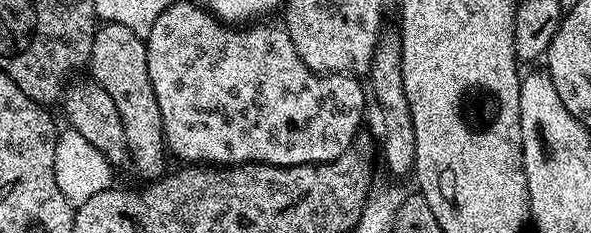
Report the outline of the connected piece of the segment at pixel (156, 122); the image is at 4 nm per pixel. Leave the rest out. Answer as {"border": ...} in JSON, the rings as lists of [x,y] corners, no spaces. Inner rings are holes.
{"border":[[[106,22],[98,25],[93,43],[91,44],[91,56],[88,69],[93,70],[92,81],[97,82],[111,96],[115,109],[119,112],[119,120],[123,120],[123,136],[127,140],[129,149],[129,162],[145,180],[157,180],[166,173],[165,158],[165,133],[163,132],[163,120],[159,116],[159,100],[155,100],[155,88],[151,88],[151,76],[147,72],[147,48],[144,38],[140,38],[131,28],[123,28],[123,24]]]}

